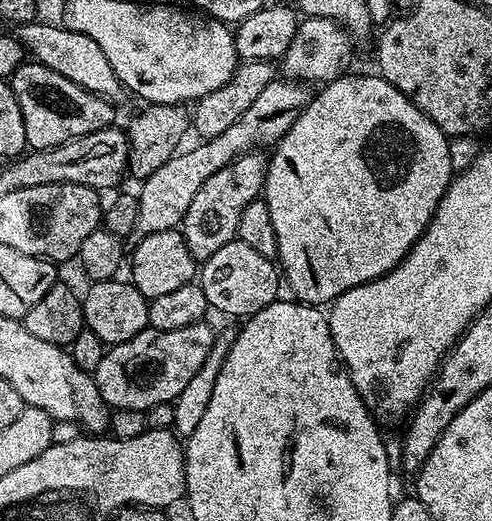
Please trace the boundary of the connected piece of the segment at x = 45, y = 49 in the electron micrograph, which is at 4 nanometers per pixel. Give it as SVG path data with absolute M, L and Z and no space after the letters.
M36 21L18 28L17 38L34 62L61 73L61 77L73 81L81 89L108 101L116 101L125 95L123 84L113 73L109 61L105 61L105 53L101 53L101 45L84 31L69 31L62 25L54 27L51 23Z

